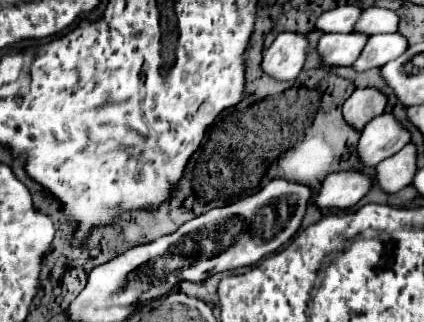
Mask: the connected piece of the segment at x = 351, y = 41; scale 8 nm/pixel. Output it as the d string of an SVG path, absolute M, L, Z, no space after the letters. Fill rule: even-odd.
M326 33L320 37L318 53L326 65L352 65L360 51L364 51L364 43L368 43L370 35L352 33Z

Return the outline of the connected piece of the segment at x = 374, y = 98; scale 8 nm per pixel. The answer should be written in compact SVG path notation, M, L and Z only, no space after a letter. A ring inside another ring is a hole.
M376 87L356 89L344 103L342 115L350 127L362 129L370 119L386 111L386 105L388 105L388 97L380 89Z

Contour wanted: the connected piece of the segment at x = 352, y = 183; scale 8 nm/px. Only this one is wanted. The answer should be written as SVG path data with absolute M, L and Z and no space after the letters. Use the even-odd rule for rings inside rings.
M346 169L346 171L330 173L322 183L322 189L314 195L314 203L324 207L324 209L348 209L354 203L358 203L372 189L372 183L374 183L372 177L358 171L358 169Z

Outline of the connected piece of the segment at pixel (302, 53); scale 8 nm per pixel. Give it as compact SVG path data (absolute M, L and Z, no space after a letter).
M280 33L264 51L262 71L280 81L294 79L306 63L308 45L310 43L304 33Z

